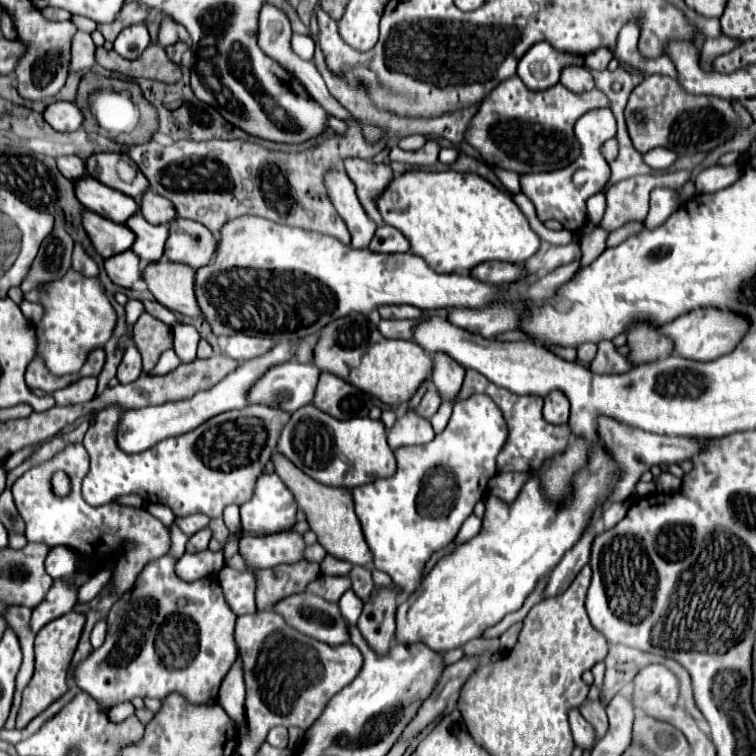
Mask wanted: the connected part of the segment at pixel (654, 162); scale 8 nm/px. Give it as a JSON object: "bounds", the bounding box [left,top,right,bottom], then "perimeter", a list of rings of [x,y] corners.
{"bounds":[642,149,676,169],"perimeter":[[[652,149],[642,159],[652,169],[668,169],[676,161],[676,153],[668,151],[668,149]]]}

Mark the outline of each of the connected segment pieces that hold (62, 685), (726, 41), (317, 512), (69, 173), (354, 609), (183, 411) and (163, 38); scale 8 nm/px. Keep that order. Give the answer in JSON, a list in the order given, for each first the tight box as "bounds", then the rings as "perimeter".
[{"bounds":[16,611,86,729],"perimeter":[[[70,611],[70,613],[50,621],[48,625],[44,625],[38,631],[36,641],[34,641],[36,669],[34,669],[34,675],[32,675],[30,683],[26,685],[26,689],[22,693],[22,705],[20,705],[20,711],[18,711],[18,717],[16,717],[16,727],[18,729],[26,727],[26,723],[32,717],[36,717],[40,711],[44,711],[62,693],[66,693],[66,689],[68,689],[68,669],[70,669],[70,663],[72,663],[72,653],[76,651],[80,633],[84,629],[84,623],[86,623],[84,613]]]},{"bounds":[702,35,740,71],"perimeter":[[[720,35],[720,37],[710,37],[710,39],[706,39],[706,43],[704,43],[704,55],[702,55],[702,65],[704,65],[704,69],[706,69],[706,71],[712,71],[712,69],[708,69],[708,67],[710,67],[710,59],[722,55],[724,51],[732,51],[732,49],[738,47],[738,45],[740,45],[740,41],[728,37],[728,35]]]},{"bounds":[272,451,372,567],"perimeter":[[[274,451],[272,463],[274,463],[276,475],[284,481],[284,485],[288,485],[288,489],[292,489],[292,495],[296,497],[296,505],[300,505],[300,511],[304,511],[308,527],[310,527],[310,531],[316,533],[318,543],[330,555],[334,555],[338,559],[344,559],[344,561],[350,561],[350,563],[362,565],[362,567],[370,565],[372,553],[364,541],[360,521],[354,513],[354,501],[352,501],[350,491],[342,489],[342,487],[328,487],[318,481],[312,481],[312,477],[308,477],[296,465],[292,465],[292,461],[288,461],[282,453]]]},{"bounds":[56,155,86,181],"perimeter":[[[68,155],[68,157],[58,157],[56,159],[56,165],[60,169],[60,173],[64,177],[68,177],[70,181],[76,181],[78,177],[86,175],[86,169],[84,169],[84,161],[76,155]]]},{"bounds":[338,595,362,625],"perimeter":[[[342,595],[340,601],[338,601],[338,607],[340,607],[340,611],[344,613],[344,619],[346,619],[348,623],[356,625],[358,615],[360,615],[360,611],[362,611],[362,605],[352,603],[352,595]]]},{"bounds":[116,343,292,453],"perimeter":[[[278,343],[264,357],[254,357],[250,361],[240,363],[238,369],[228,373],[228,377],[224,377],[218,385],[214,385],[208,391],[196,393],[192,399],[184,399],[184,401],[176,401],[176,403],[170,401],[170,403],[156,405],[156,407],[142,407],[142,409],[124,411],[124,417],[120,417],[120,425],[118,425],[118,431],[116,431],[116,443],[120,443],[120,449],[124,449],[124,453],[140,453],[140,451],[156,445],[158,441],[162,441],[166,437],[176,437],[176,435],[182,435],[182,433],[196,429],[198,425],[202,425],[204,421],[208,421],[210,417],[214,417],[218,413],[242,409],[242,407],[248,405],[246,393],[254,385],[254,381],[260,375],[264,375],[270,367],[284,363],[284,361],[290,361],[290,359],[292,359],[292,345],[290,343]]]},{"bounds":[158,17,192,47],"perimeter":[[[164,17],[164,19],[162,19],[162,23],[160,23],[158,43],[160,43],[162,47],[166,47],[166,45],[174,45],[174,43],[178,43],[178,41],[184,41],[186,45],[190,45],[190,43],[192,43],[192,39],[190,39],[188,31],[186,31],[180,23],[172,21],[170,17]]]}]

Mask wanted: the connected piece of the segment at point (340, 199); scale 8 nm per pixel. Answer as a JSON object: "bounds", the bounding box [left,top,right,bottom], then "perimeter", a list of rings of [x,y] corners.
{"bounds":[324,167,376,247],"perimeter":[[[338,167],[328,169],[328,173],[324,173],[324,187],[328,189],[328,199],[332,199],[336,213],[344,219],[352,235],[352,247],[366,247],[376,231],[376,223],[360,205],[356,187],[348,179],[346,171]]]}

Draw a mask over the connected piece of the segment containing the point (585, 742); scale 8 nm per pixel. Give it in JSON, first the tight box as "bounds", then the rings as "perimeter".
{"bounds":[568,709,596,749],"perimeter":[[[570,709],[568,715],[570,715],[568,721],[570,721],[570,729],[572,729],[574,743],[580,745],[582,749],[586,749],[586,747],[594,747],[594,745],[596,745],[596,735],[594,735],[592,725],[580,715],[578,709]]]}

